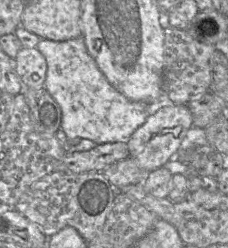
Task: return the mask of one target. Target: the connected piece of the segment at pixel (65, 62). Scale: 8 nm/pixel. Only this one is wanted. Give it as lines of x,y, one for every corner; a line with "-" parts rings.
82,37
67,41
52,41
41,39
36,46
47,62
47,73
44,87
57,102
61,109
61,129
68,139
81,138
93,141
96,145
116,142
127,142
134,131
141,126
148,116
157,110
169,105
168,98
164,98
147,103
141,101
131,101
115,89
98,68
95,60
89,54

